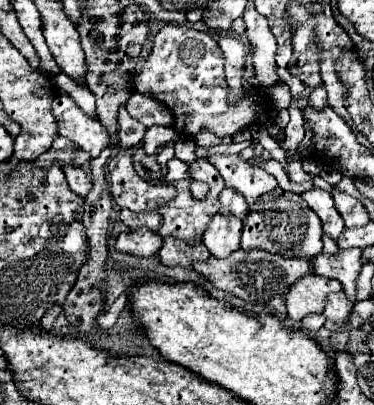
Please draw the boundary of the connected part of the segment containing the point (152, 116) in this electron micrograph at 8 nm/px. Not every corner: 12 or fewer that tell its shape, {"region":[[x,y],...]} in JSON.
{"region":[[134,92],[126,102],[132,118],[150,126],[172,126],[174,116],[156,98]]}

